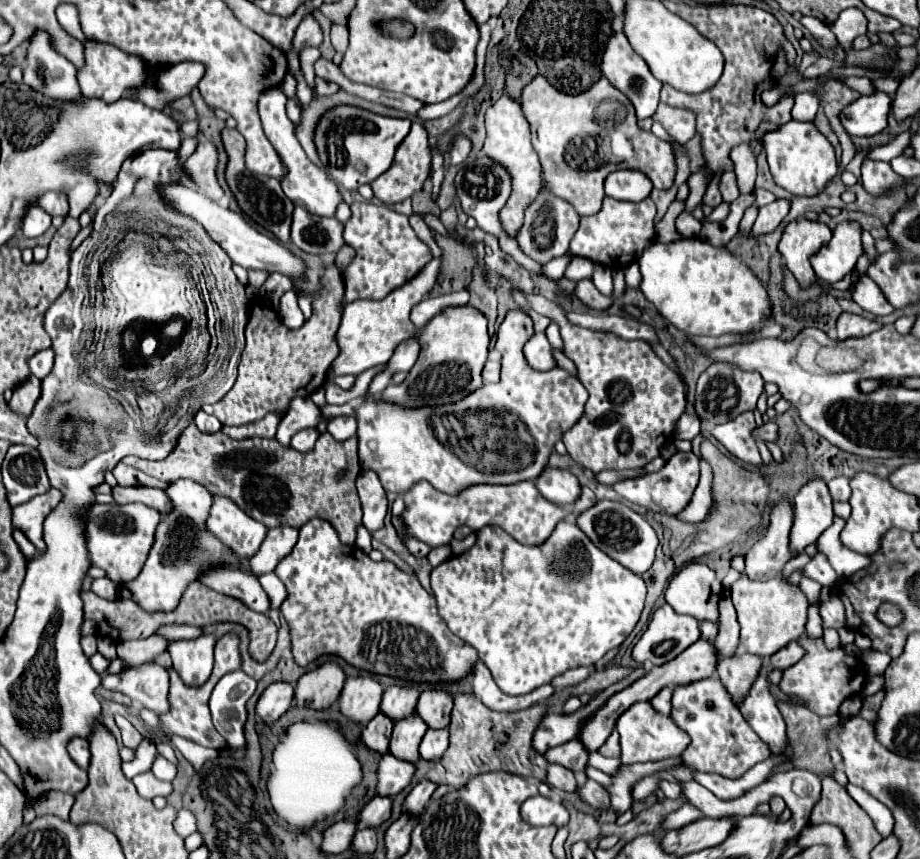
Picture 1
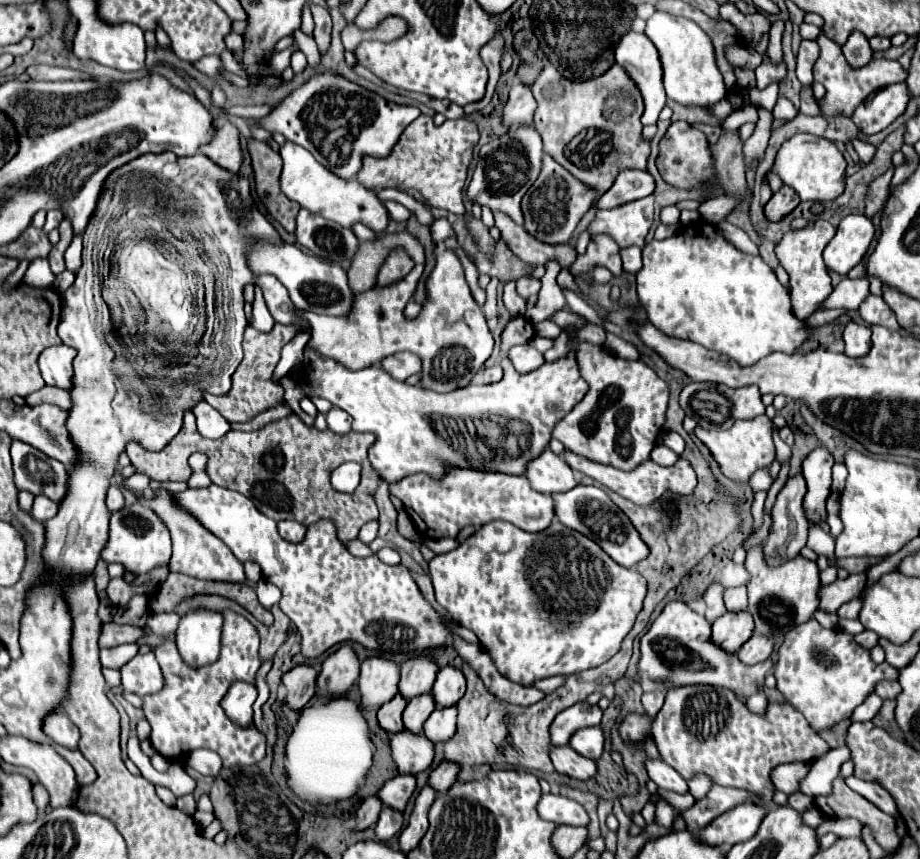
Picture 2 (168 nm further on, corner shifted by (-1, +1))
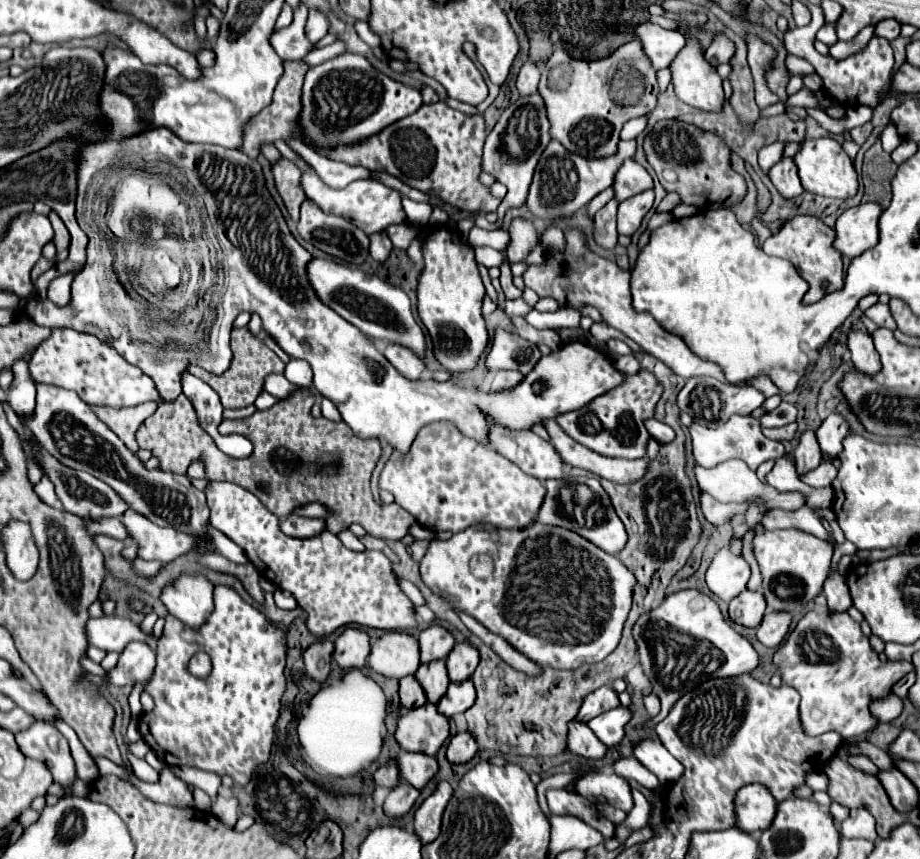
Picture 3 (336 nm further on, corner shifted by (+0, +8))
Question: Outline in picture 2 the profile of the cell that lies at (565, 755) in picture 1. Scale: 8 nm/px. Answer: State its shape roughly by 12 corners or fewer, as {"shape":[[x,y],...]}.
{"shape":[[599,726],[577,730],[569,746],[597,760],[605,742]]}

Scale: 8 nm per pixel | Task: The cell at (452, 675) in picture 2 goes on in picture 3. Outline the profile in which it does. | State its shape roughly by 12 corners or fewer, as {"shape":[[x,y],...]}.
{"shape":[[456,643],[446,657],[450,681],[468,679],[480,661],[470,643]]}

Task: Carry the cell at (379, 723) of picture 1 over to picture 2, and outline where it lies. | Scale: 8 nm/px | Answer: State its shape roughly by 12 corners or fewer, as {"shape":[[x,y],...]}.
{"shape":[[395,696],[377,712],[385,732],[401,730],[401,712],[407,700]]}

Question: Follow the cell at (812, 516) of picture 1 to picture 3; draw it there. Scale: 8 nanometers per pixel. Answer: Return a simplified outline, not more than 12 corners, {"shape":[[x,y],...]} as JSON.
{"shape":[[828,415],[816,431],[824,455],[838,455],[850,423]]}

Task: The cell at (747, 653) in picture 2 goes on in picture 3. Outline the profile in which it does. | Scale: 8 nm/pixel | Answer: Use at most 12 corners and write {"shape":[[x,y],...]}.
{"shape":[[768,611],[758,625],[758,641],[778,647],[792,623],[788,611]]}

